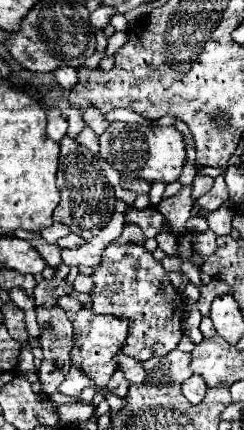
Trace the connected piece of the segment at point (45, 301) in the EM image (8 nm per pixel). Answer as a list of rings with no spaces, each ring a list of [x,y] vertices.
[[[62,263],[51,280],[43,280],[37,284],[33,291],[36,306],[51,308],[59,297],[69,294],[74,289],[73,284],[65,281],[69,271],[70,267]]]

